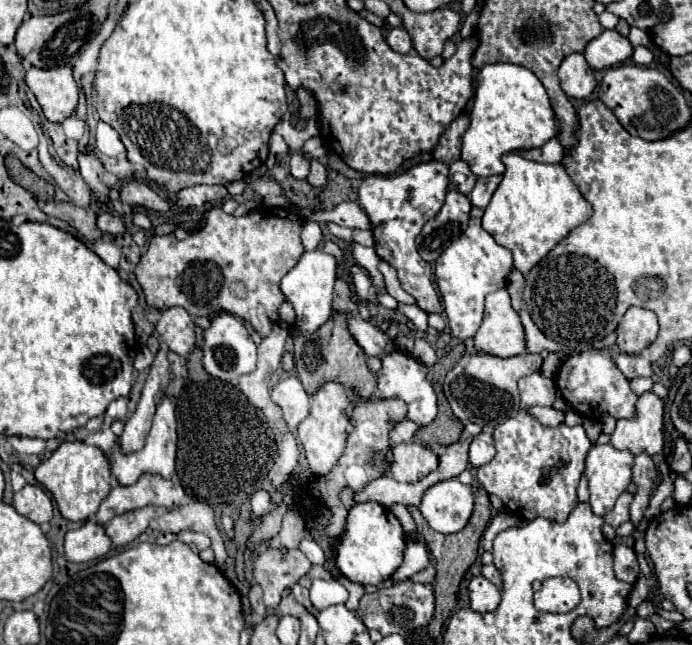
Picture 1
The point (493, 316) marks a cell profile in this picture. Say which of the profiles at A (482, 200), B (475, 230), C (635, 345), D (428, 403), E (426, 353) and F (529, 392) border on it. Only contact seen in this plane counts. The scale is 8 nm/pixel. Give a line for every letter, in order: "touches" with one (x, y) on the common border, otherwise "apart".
A: apart
B: touches (484, 309)
C: apart
D: apart
E: apart
F: apart

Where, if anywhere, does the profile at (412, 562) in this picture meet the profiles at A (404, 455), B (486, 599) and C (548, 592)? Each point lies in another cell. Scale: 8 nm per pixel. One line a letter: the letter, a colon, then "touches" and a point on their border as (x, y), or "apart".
A: apart
B: apart
C: apart

